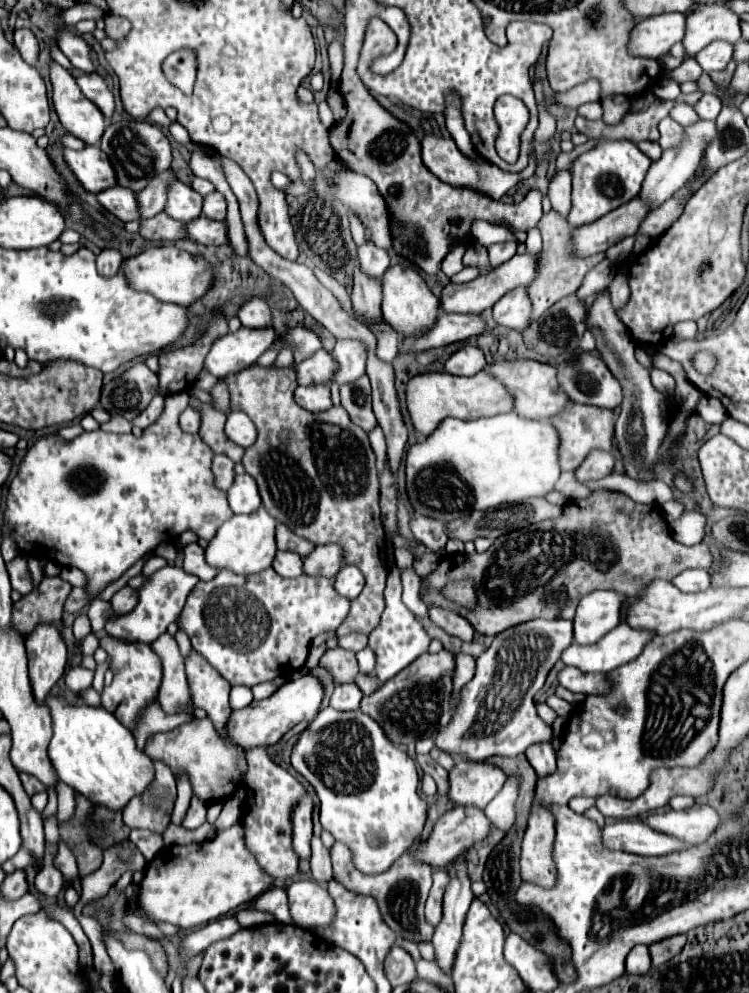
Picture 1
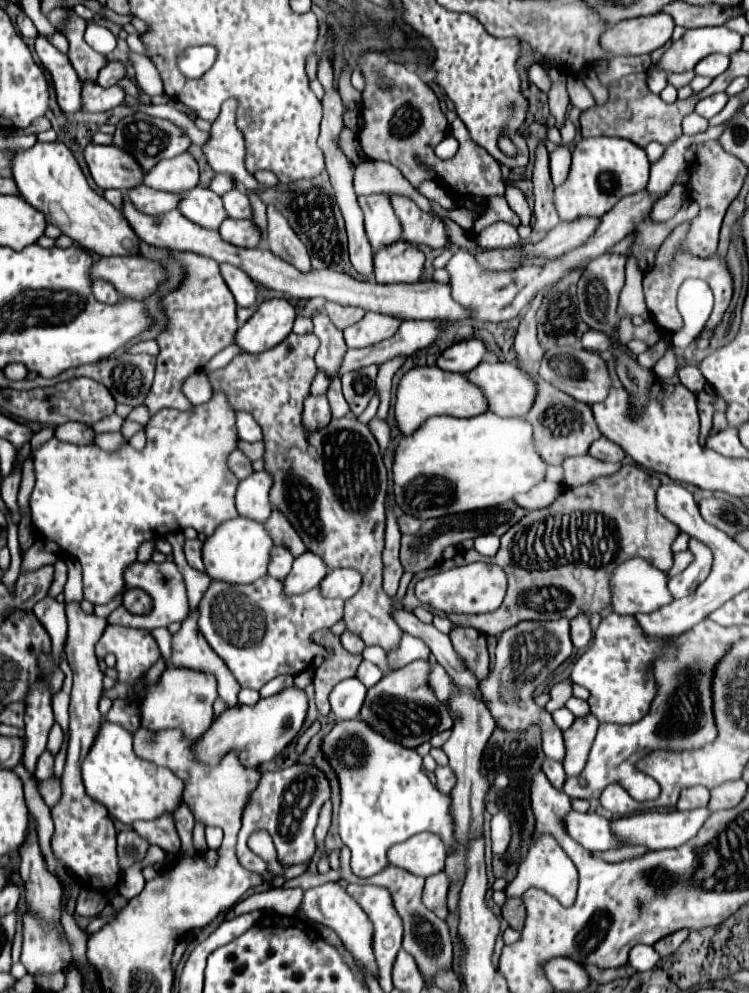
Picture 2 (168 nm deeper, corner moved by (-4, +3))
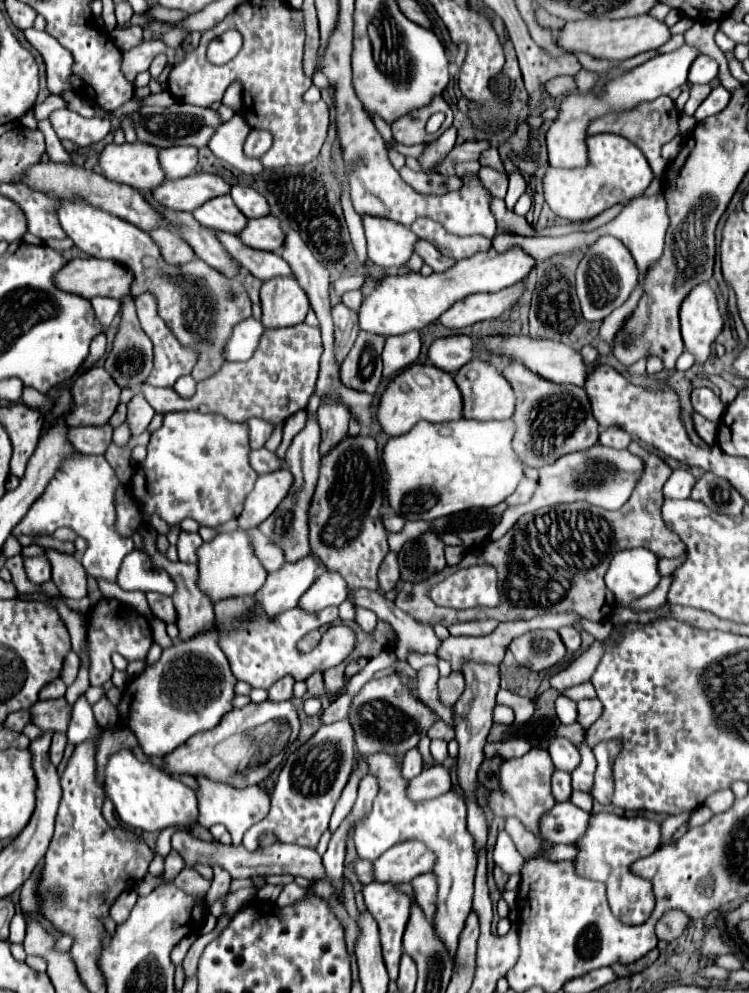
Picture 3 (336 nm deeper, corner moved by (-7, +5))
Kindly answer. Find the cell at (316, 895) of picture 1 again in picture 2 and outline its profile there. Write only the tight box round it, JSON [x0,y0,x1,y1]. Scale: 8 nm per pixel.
[298,883,376,977]

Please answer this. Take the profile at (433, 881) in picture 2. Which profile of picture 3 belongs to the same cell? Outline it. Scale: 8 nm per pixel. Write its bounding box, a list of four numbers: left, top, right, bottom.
[411,873,437,921]

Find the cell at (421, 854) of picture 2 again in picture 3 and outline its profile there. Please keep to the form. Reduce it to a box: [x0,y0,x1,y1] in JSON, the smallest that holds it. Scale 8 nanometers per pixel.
[373,841,433,883]

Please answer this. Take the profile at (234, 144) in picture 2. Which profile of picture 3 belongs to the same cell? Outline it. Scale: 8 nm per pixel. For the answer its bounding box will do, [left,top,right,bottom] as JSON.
[223,81,241,111]

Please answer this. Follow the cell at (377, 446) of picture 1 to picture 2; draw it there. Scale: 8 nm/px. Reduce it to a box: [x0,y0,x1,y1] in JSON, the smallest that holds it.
[376,357,406,421]

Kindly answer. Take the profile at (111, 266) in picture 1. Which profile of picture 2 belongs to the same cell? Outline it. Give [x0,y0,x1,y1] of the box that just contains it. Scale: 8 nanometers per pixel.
[92,279,122,303]

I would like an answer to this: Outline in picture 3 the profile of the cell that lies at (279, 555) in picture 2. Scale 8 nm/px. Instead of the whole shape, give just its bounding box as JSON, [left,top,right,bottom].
[247,527,285,573]

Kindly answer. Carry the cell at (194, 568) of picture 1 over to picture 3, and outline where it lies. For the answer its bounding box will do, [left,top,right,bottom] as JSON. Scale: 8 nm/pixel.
[177,531,203,563]

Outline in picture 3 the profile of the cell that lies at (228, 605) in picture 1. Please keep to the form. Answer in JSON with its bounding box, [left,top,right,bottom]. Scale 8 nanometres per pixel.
[215,597,357,689]

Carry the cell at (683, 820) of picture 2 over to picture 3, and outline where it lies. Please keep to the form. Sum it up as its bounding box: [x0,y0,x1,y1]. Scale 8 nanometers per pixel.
[573,813,659,925]

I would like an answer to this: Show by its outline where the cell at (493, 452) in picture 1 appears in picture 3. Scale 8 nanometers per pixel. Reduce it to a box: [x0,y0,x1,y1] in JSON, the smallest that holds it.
[383,419,523,521]

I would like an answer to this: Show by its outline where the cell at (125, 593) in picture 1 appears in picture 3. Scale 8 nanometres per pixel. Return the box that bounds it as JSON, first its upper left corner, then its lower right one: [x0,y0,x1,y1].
[147,593,177,623]

